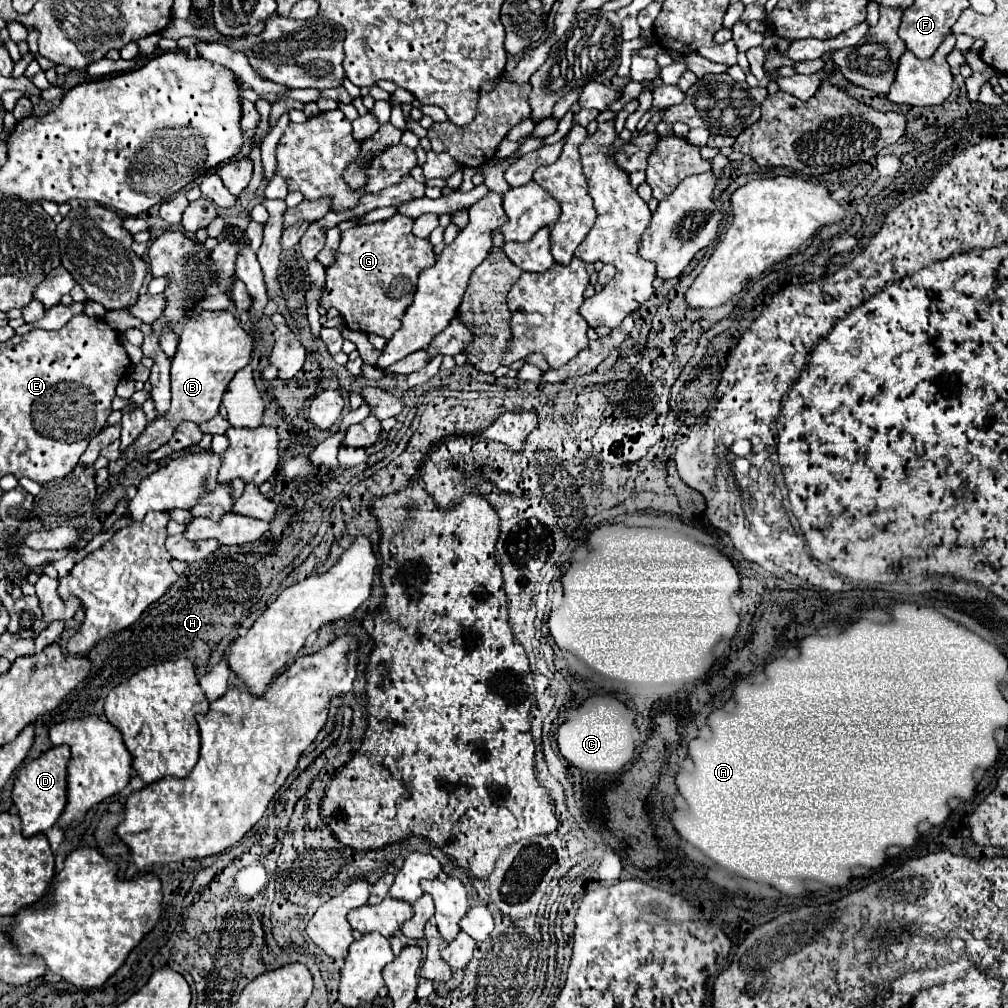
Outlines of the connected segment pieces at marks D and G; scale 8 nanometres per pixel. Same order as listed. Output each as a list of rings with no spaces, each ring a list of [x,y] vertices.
[[[54,746],[44,752],[40,758],[22,764],[18,768],[14,788],[12,788],[12,802],[18,808],[22,820],[22,834],[34,836],[38,832],[46,832],[56,824],[64,806],[66,806],[66,766],[68,766],[68,746]]]
[[[396,214],[390,220],[382,220],[382,222],[366,224],[366,226],[356,226],[356,228],[342,232],[338,260],[326,270],[326,290],[322,292],[320,306],[340,310],[340,314],[344,316],[346,326],[350,330],[378,334],[378,336],[390,340],[392,334],[400,328],[400,320],[404,316],[404,310],[412,304],[418,274],[436,262],[430,242],[416,238],[412,234],[412,224],[414,224],[412,218]]]

